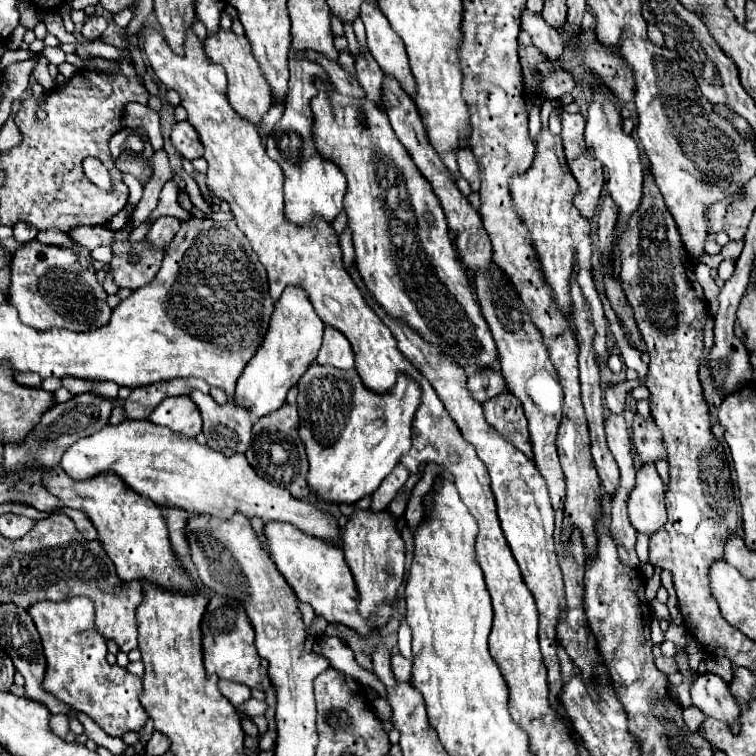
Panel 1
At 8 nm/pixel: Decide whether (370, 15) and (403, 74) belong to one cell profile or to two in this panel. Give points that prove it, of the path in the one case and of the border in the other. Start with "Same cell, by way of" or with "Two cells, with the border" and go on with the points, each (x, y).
Same cell, by way of (388, 44)

